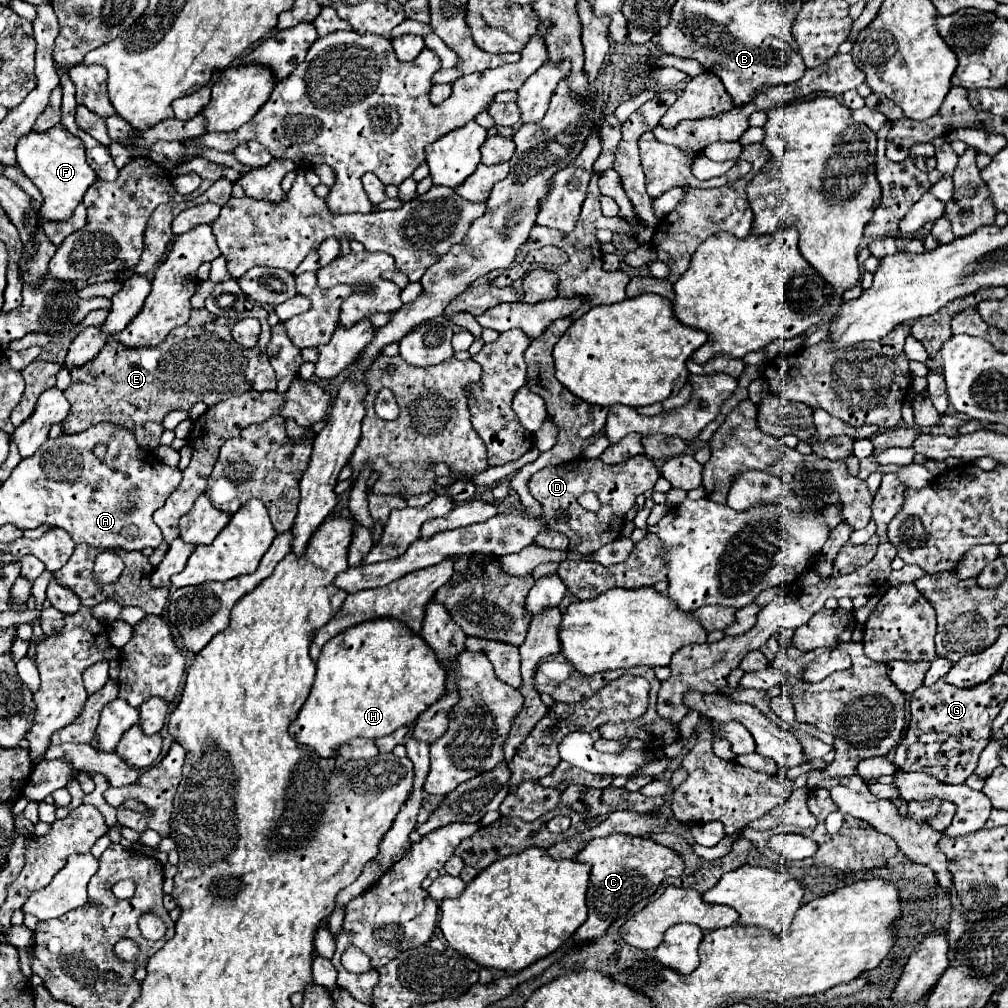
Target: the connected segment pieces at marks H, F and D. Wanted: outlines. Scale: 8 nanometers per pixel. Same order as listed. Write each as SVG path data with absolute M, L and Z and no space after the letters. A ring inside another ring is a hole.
M394 619L366 621L332 637L322 647L322 655L316 665L318 671L312 691L296 719L290 723L290 735L298 743L312 747L320 757L338 757L340 747L352 739L374 741L394 733L398 727L412 725L432 703L444 695L446 671L440 665L436 653L432 647L428 647L428 643L424 643L420 635L412 633Z
M54 125L44 133L30 131L28 135L22 135L16 145L16 157L22 171L42 193L44 201L40 207L40 217L44 221L66 221L82 201L86 189L96 181L96 173L86 161L82 139L68 133L64 125Z
M636 455L632 459L626 459L624 463L606 465L600 459L574 459L572 463L564 463L558 467L544 467L538 473L534 473L528 479L528 491L536 501L542 503L544 517L548 521L548 527L554 531L564 533L570 539L568 551L576 553L590 553L600 549L602 545L614 541L620 535L624 515L634 507L636 497L648 489L652 489L658 481L660 473L652 459L646 455ZM592 491L598 495L600 509L596 513L580 507L576 499ZM556 509L566 513L566 521L558 521Z

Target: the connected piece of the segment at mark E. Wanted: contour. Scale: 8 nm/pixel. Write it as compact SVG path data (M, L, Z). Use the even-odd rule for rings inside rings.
M254 305L246 317L256 317L262 323L262 337L254 347L242 347L232 339L236 319L214 317L206 309L192 311L190 321L184 327L176 327L160 347L126 349L116 341L108 341L92 363L70 371L72 383L64 395L72 407L60 423L62 433L80 433L96 423L108 421L118 427L128 427L142 449L156 449L164 431L162 419L170 411L188 411L198 401L212 407L250 389L274 391L276 375L266 355L270 341L268 311Z

